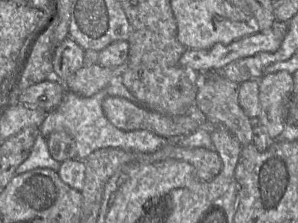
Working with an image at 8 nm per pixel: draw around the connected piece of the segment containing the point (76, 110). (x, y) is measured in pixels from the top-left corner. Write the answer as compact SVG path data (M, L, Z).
M112 79L104 89L91 97L81 97L73 92L66 91L59 106L47 113L45 120L39 127L39 135L35 139L31 152L27 159L17 167L16 175L35 169L51 169L58 173L61 163L52 158L46 142L46 138L56 131L64 131L74 139L77 149L76 159L82 161L92 152L102 148L121 148L138 153L154 153L167 144L179 144L186 148L205 148L215 151L210 132L207 129L197 129L184 138L163 138L148 130L123 131L116 128L106 118L102 109L103 100L109 96L121 97L133 103L138 103L135 96L124 86L121 79Z

